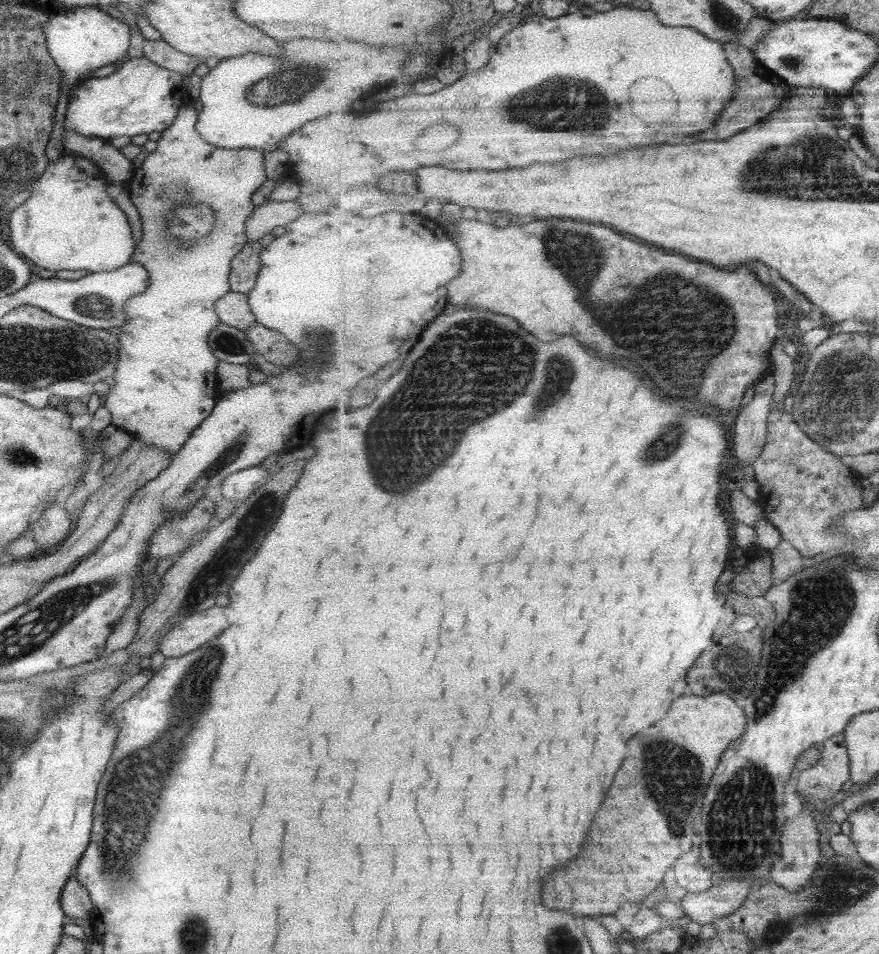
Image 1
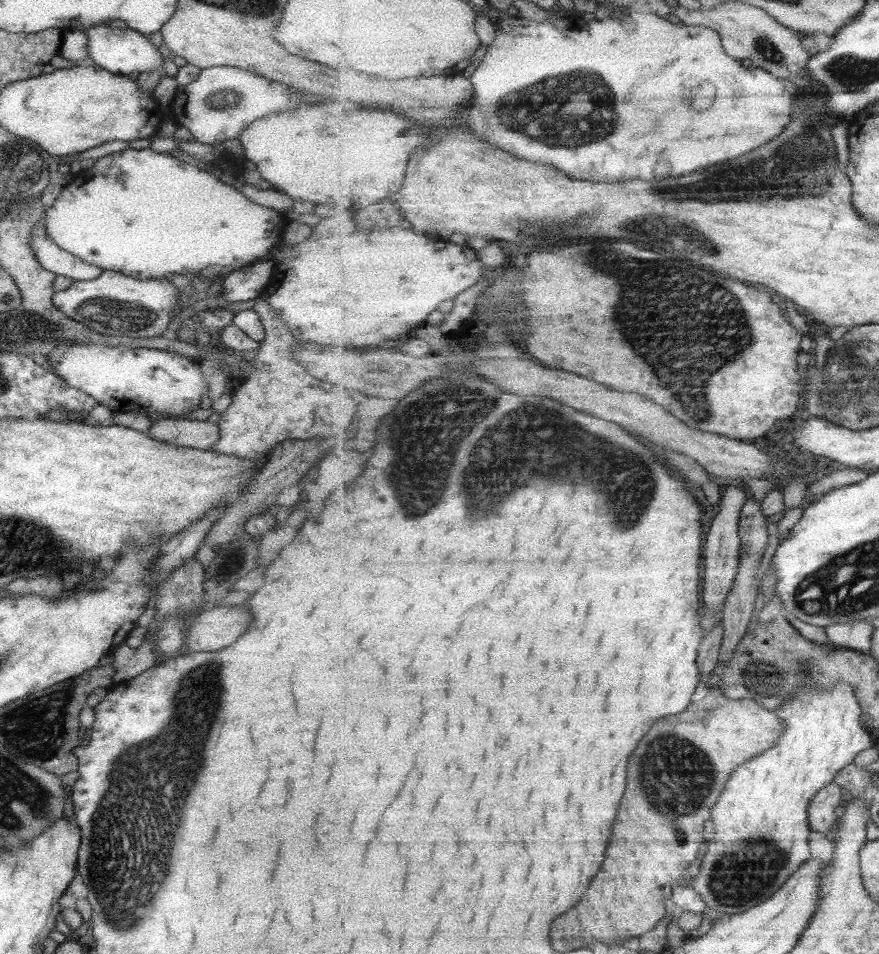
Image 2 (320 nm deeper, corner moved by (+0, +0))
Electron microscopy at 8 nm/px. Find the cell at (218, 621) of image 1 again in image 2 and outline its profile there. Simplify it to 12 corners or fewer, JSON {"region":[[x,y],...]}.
{"region":[[206,606],[184,650],[215,652],[247,632],[247,606]]}

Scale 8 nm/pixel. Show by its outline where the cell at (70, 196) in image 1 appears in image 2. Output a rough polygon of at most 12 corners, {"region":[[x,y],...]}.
{"region":[[46,233],[29,246],[47,272],[90,281],[100,268],[55,246]]}

